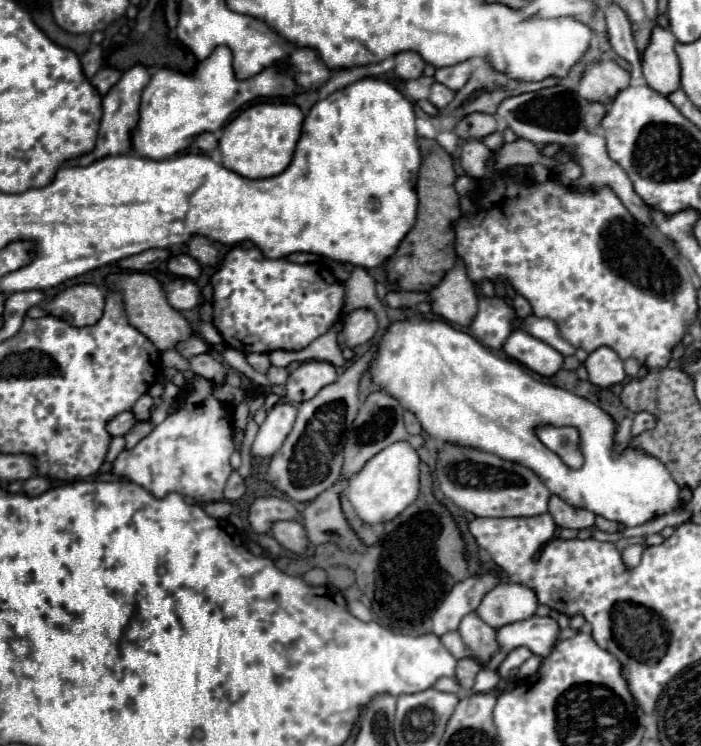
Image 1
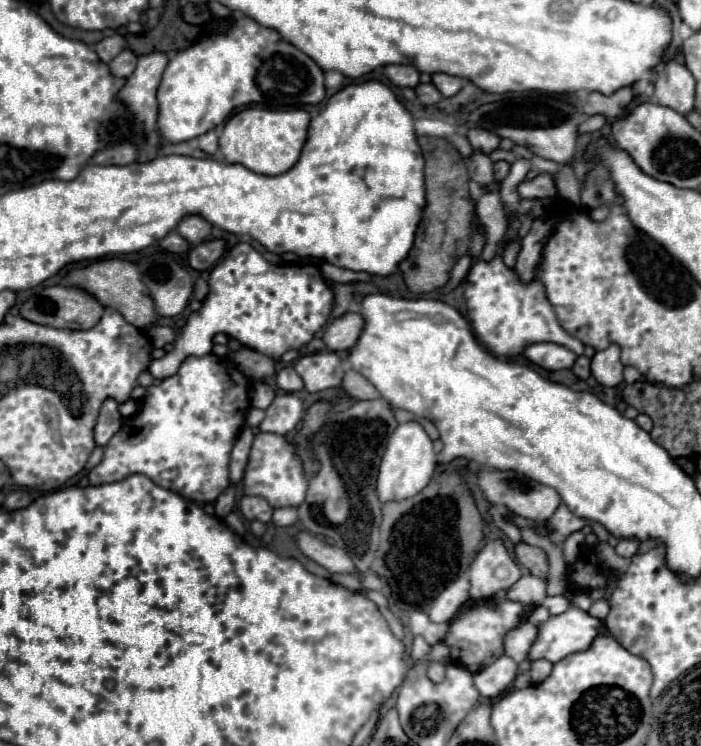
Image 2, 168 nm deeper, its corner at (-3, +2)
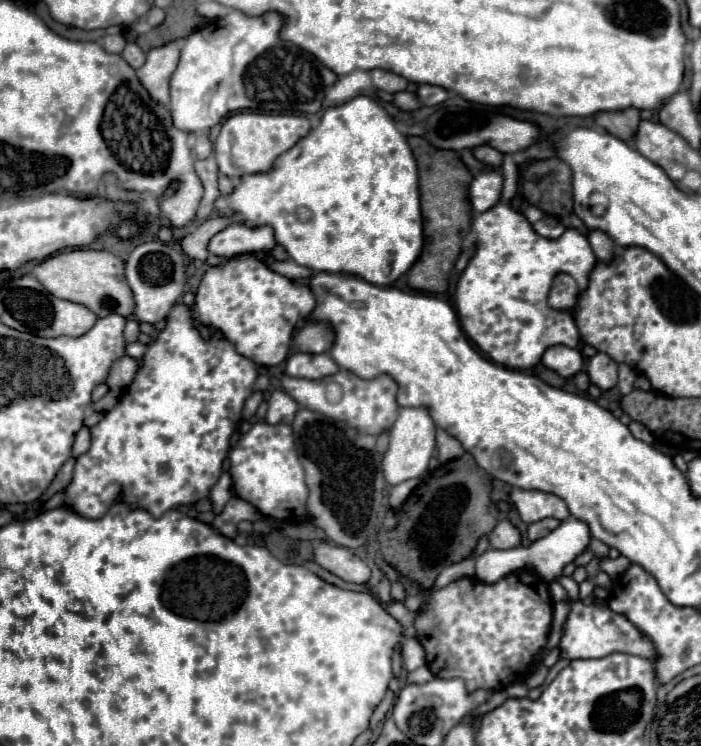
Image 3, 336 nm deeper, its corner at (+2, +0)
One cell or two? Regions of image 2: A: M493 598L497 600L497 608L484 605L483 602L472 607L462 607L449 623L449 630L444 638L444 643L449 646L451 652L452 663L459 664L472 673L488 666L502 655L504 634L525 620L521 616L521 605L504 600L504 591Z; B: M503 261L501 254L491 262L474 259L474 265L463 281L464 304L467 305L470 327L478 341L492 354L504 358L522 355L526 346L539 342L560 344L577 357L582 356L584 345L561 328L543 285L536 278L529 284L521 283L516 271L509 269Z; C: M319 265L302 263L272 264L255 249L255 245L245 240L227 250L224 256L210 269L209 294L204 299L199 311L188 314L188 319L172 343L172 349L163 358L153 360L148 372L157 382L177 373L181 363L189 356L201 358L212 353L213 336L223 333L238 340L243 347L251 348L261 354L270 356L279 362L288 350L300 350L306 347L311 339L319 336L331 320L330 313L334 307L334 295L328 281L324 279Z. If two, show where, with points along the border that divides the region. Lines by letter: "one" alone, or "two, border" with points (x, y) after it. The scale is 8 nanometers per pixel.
A: one
B: one
C: one

